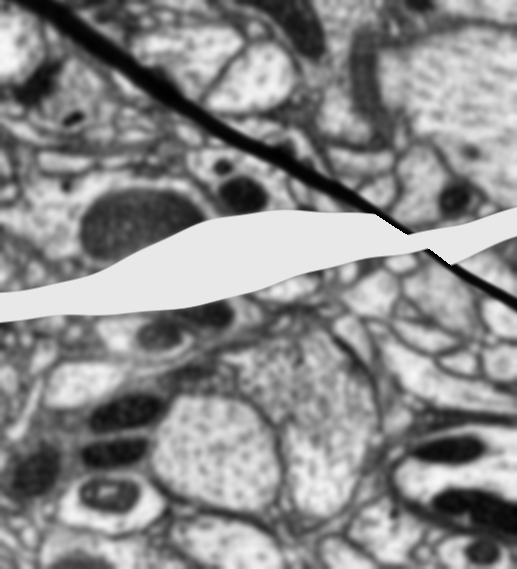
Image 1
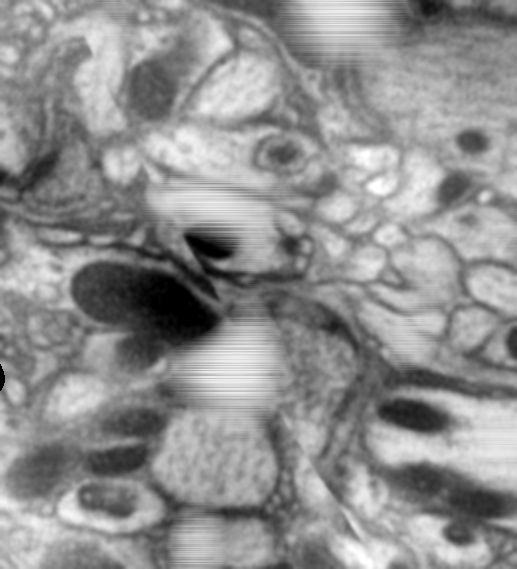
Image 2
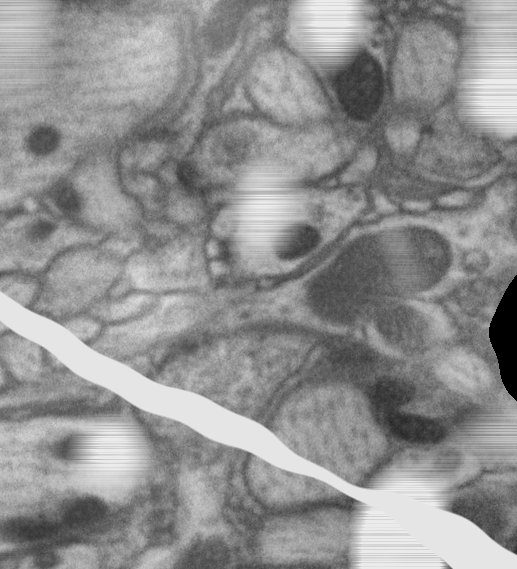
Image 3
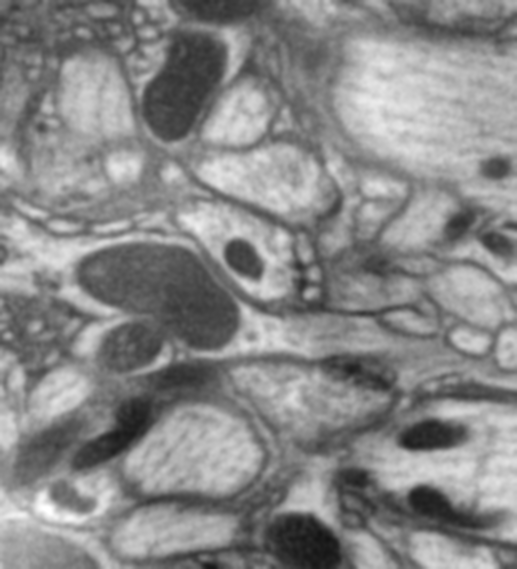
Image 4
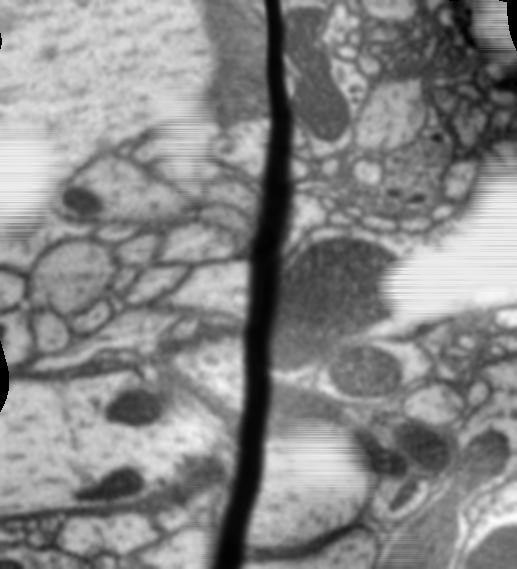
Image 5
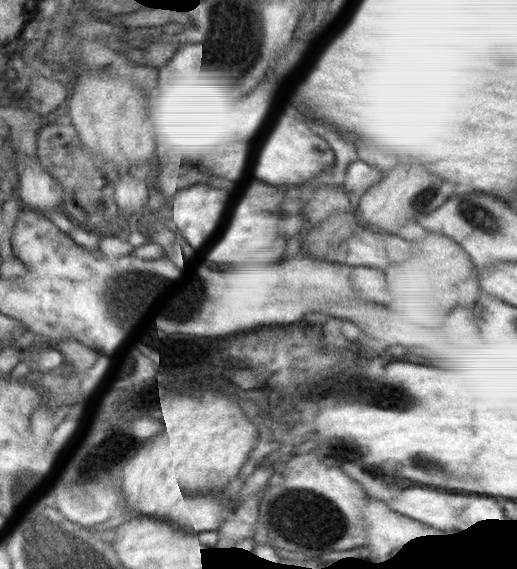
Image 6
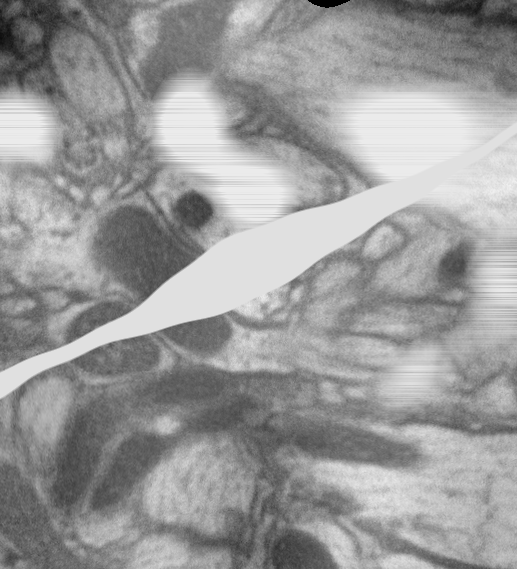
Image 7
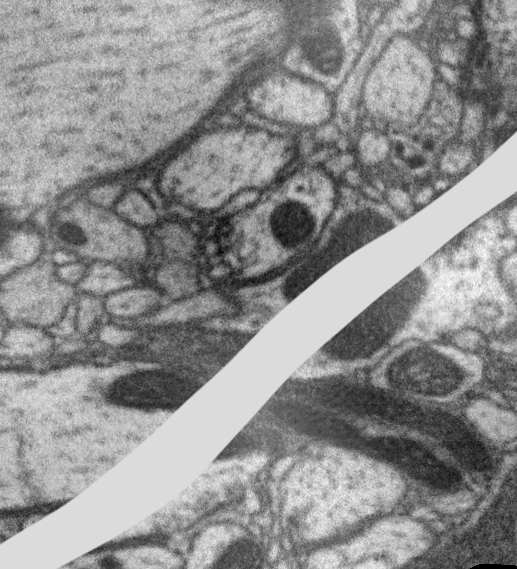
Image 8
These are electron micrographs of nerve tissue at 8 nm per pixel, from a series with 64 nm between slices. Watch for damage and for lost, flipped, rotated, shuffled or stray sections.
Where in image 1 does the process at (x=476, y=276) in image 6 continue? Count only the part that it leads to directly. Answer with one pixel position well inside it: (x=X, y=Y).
(x=440, y=291)

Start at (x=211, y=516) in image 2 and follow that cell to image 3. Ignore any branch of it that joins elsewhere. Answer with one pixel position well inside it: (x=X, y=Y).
(x=335, y=536)

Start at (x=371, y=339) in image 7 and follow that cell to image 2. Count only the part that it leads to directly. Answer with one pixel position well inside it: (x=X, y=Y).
(x=406, y=302)

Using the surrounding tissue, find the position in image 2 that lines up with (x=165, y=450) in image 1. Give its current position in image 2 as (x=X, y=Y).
(x=165, y=458)

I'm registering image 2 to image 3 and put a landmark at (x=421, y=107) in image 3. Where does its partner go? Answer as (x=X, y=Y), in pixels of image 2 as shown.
(x=104, y=143)

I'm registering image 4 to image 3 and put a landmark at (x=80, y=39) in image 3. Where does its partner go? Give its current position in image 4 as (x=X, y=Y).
(x=480, y=82)

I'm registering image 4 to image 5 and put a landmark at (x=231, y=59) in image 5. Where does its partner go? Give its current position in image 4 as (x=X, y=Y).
(x=306, y=82)

